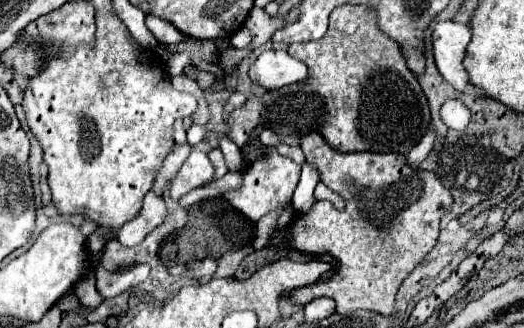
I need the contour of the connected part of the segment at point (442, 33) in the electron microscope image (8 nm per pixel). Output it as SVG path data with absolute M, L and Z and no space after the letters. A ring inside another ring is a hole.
M455 21L437 23L433 29L433 55L437 69L457 91L463 91L469 83L469 73L463 67L469 39L471 29Z

